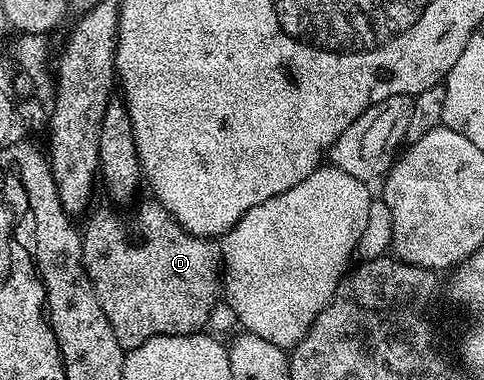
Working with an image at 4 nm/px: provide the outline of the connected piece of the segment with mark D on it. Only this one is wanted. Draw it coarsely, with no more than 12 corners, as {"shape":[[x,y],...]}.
{"shape":[[165,210],[89,213],[82,265],[124,350],[201,333],[222,245]]}

